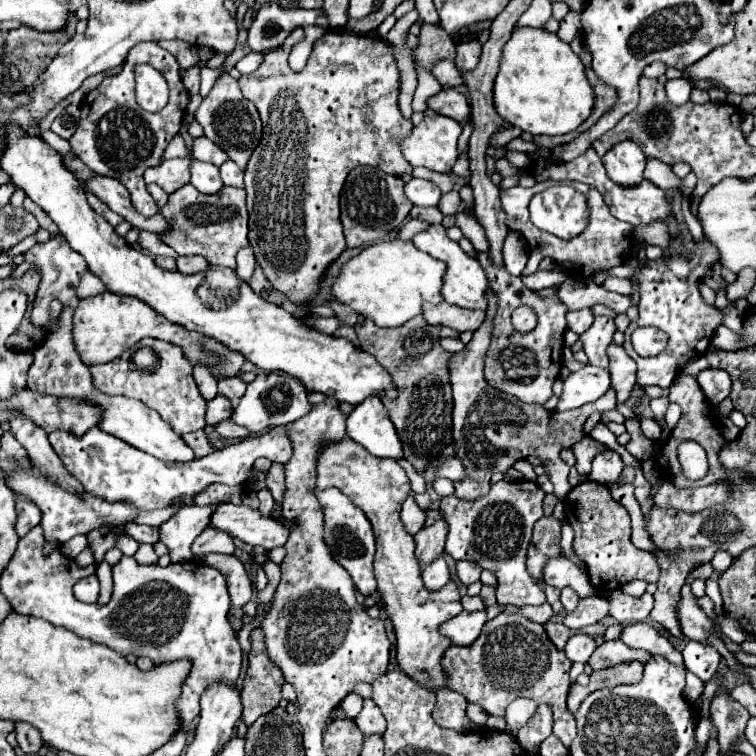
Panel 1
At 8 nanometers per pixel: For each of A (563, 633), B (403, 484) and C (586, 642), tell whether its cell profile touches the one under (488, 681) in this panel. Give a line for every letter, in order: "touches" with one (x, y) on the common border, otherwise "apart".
A: touches (551, 640)
B: touches (443, 666)
C: touches (567, 657)

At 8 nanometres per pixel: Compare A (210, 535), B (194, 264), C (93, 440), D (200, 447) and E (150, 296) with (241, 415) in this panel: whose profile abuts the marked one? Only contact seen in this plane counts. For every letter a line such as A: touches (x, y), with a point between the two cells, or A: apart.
A: apart
B: apart
C: touches (266, 431)
D: apart
E: touches (300, 381)

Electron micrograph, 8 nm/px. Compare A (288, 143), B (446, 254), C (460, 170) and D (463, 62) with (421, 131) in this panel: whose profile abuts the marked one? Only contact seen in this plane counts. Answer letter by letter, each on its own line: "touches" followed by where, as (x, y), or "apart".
A: touches (400, 149)
B: apart
C: touches (454, 163)
D: apart

